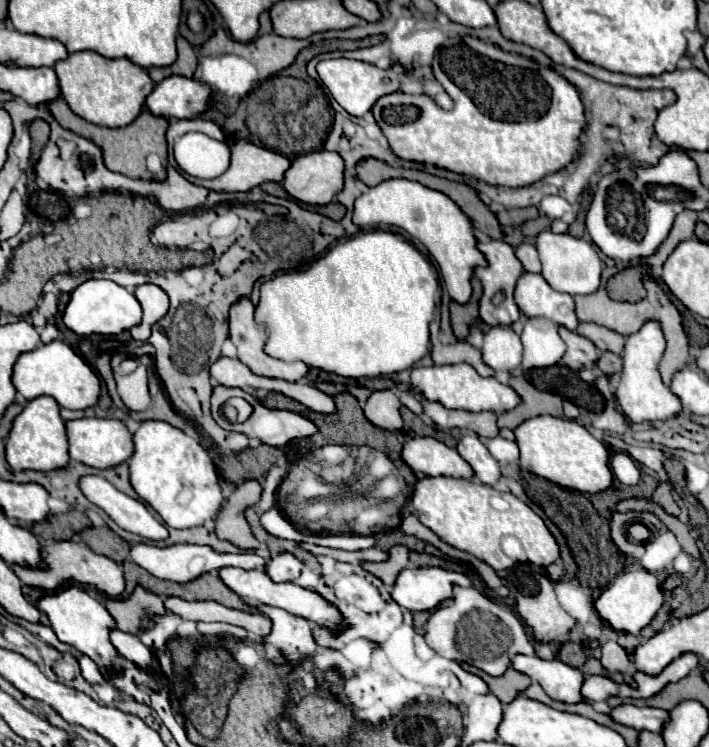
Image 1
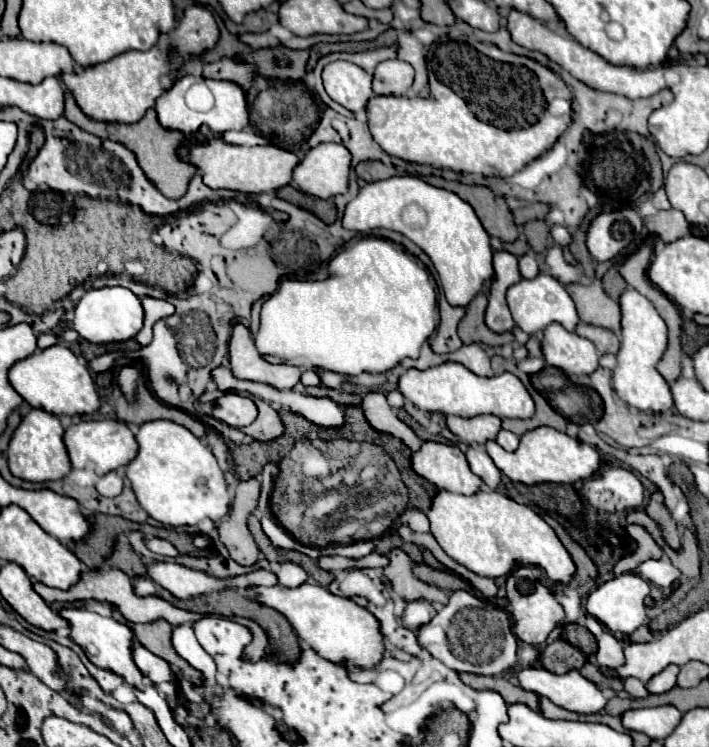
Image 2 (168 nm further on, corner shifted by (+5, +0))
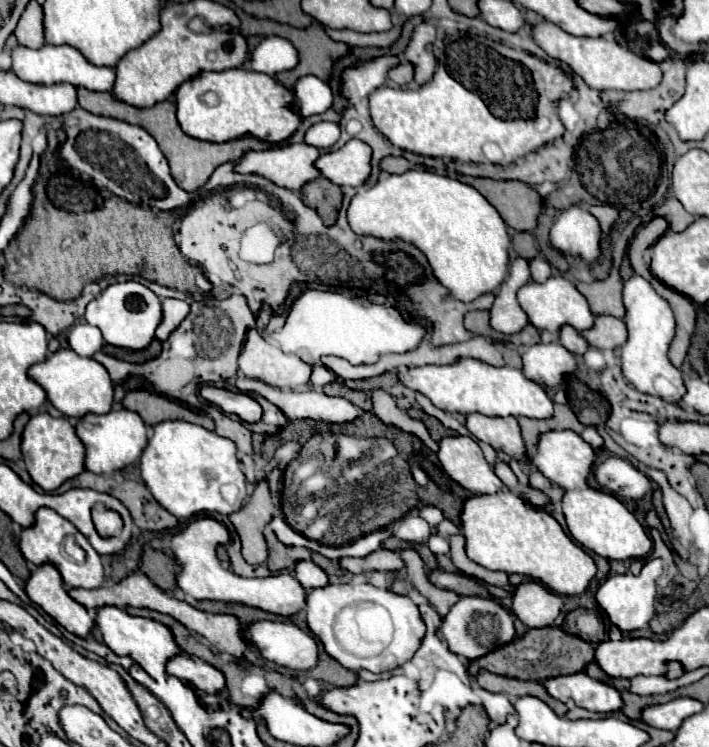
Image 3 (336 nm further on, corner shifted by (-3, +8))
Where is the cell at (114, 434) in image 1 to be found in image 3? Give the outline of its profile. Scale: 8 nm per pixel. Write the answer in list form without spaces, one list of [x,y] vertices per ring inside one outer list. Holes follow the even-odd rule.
[[[112,410],[108,414],[90,414],[78,420],[76,434],[86,446],[86,470],[94,474],[114,474],[116,470],[130,466],[140,460],[142,450],[146,448],[146,424],[136,412],[130,410]]]

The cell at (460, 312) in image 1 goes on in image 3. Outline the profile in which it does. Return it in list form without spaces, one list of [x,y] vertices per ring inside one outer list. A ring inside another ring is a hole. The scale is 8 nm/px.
[[[474,310],[474,312],[468,312],[464,316],[464,326],[472,334],[478,334],[478,336],[484,336],[484,338],[492,338],[492,340],[500,340],[500,342],[510,342],[510,336],[504,336],[504,334],[492,330],[488,320],[490,320],[488,310]]]

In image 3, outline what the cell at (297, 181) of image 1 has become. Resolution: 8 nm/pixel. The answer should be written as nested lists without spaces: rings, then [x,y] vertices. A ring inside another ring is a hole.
[[[348,140],[342,148],[320,154],[316,168],[336,186],[358,188],[370,174],[372,150],[362,140]]]

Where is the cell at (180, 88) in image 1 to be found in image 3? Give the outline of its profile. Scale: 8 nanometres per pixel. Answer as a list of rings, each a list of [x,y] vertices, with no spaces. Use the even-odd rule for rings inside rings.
[[[230,68],[222,72],[200,72],[198,76],[182,82],[176,90],[176,116],[180,128],[198,140],[208,142],[226,142],[234,140],[234,136],[258,136],[260,140],[280,142],[286,140],[298,126],[300,118],[288,106],[292,104],[294,92],[278,84],[272,76]],[[204,90],[216,90],[220,96],[220,104],[216,108],[208,108],[200,104],[198,94]]]

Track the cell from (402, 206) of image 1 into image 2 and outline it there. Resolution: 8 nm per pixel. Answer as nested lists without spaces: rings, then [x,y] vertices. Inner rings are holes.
[[[394,176],[364,184],[358,196],[348,202],[342,226],[354,232],[384,228],[410,238],[432,260],[440,276],[444,296],[454,306],[470,304],[470,300],[482,290],[484,282],[494,276],[490,236],[472,206],[454,192],[430,186],[416,176]]]

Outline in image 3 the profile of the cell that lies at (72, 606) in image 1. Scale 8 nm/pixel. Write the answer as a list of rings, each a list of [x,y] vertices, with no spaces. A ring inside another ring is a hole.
[[[102,606],[100,610],[96,610],[96,626],[100,628],[104,644],[116,656],[130,656],[156,682],[160,682],[160,684],[166,682],[164,664],[166,664],[166,660],[180,654],[180,648],[174,644],[174,638],[170,636],[170,630],[164,624],[160,624],[156,620],[150,620],[150,618],[130,616],[122,608],[116,608],[116,606]]]

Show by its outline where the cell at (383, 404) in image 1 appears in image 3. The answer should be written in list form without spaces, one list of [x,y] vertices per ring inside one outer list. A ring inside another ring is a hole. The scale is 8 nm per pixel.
[[[372,390],[372,402],[374,402],[374,408],[372,412],[384,422],[384,424],[390,424],[390,426],[396,426],[408,434],[414,434],[418,436],[432,452],[438,450],[438,444],[430,438],[426,426],[420,422],[420,420],[414,420],[410,418],[406,412],[402,412],[398,406],[396,406],[396,400],[386,392],[386,390]]]

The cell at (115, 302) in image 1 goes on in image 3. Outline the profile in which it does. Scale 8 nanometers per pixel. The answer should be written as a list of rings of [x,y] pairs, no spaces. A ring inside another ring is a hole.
[[[132,280],[110,284],[100,296],[96,296],[86,306],[84,314],[88,324],[100,328],[104,342],[130,350],[142,350],[150,344],[150,340],[154,338],[154,330],[160,324],[160,316],[162,316],[162,306],[158,296],[150,288]]]

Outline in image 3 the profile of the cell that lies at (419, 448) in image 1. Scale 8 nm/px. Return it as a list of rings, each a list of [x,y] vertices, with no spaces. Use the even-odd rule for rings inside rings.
[[[446,436],[446,438],[442,438],[440,450],[438,450],[438,460],[440,460],[444,472],[472,494],[494,494],[494,492],[500,492],[504,488],[500,478],[494,474],[490,464],[484,460],[480,446],[472,438],[466,438],[466,436]]]

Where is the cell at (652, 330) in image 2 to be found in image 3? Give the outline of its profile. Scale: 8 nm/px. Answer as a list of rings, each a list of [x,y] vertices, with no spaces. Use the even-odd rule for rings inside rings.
[[[634,274],[628,282],[624,282],[624,306],[626,316],[624,324],[628,328],[628,340],[620,348],[622,374],[624,378],[638,390],[650,396],[658,396],[666,402],[680,402],[686,388],[682,384],[682,374],[674,368],[666,356],[668,346],[674,338],[674,314],[666,300],[654,292],[648,280]]]

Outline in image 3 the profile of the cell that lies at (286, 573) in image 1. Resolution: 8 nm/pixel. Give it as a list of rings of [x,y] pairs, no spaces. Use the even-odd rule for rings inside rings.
[[[312,560],[298,562],[294,568],[294,576],[298,578],[298,582],[302,584],[304,590],[312,590],[312,588],[320,588],[320,586],[328,584],[328,576]]]

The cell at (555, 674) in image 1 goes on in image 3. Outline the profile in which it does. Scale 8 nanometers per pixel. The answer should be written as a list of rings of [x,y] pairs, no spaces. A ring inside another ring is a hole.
[[[586,672],[548,678],[542,684],[556,700],[564,704],[576,704],[590,712],[610,714],[622,708],[620,692],[614,686],[590,678]]]

